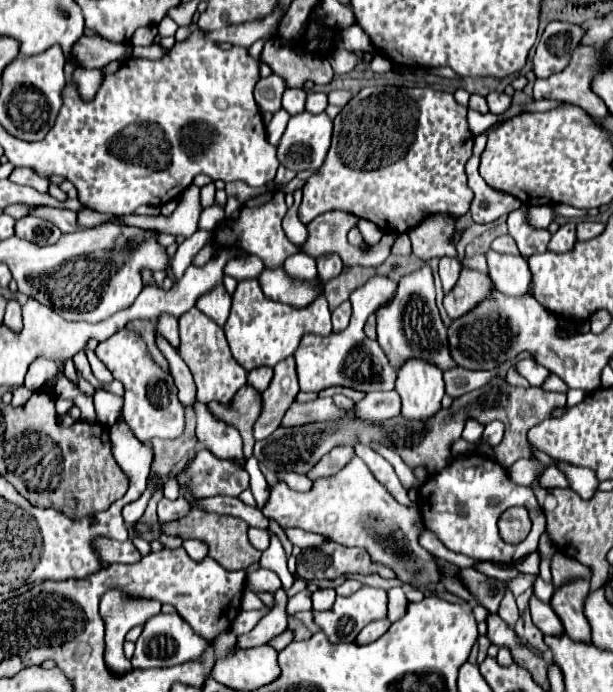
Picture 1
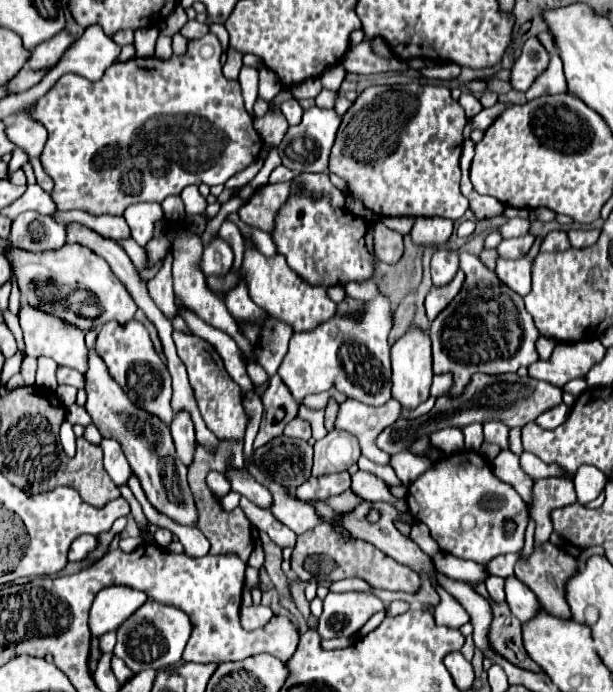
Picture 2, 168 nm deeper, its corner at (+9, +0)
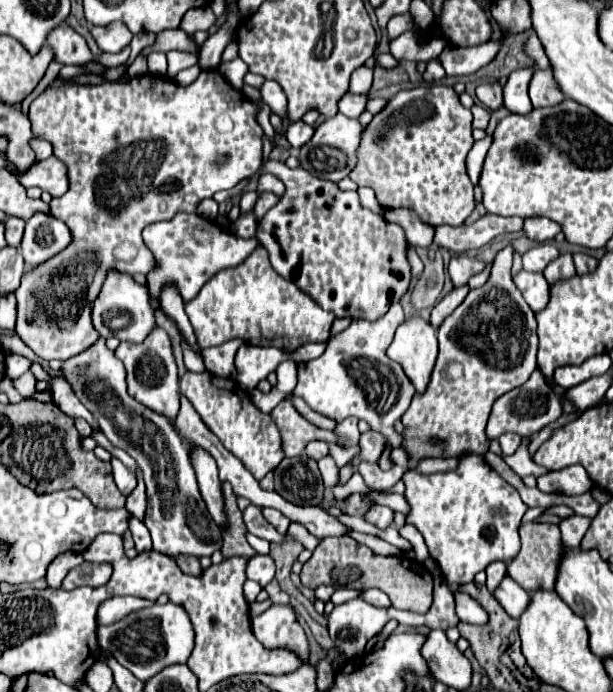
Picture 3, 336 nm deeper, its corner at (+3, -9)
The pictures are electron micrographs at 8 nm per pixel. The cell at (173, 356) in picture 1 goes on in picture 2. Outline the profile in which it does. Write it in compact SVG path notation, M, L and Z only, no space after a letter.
M180 410L174 414L174 420L170 424L172 430L172 438L174 438L174 446L176 446L176 454L184 464L192 462L192 454L194 454L194 424L192 418L186 410Z

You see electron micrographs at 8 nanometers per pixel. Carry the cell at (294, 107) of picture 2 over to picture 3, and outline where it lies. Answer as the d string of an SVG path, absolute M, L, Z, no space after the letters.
M294 121L288 131L286 131L286 139L292 145L292 149L300 149L302 145L306 145L314 135L314 127L306 125L304 121Z

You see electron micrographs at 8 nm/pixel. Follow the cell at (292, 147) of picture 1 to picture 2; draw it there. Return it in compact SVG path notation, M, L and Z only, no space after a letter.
M308 108L302 116L302 122L296 126L290 126L278 144L278 154L282 158L282 164L290 168L294 174L302 172L324 172L328 170L328 154L334 144L334 132L338 130L340 116L334 110L324 108Z

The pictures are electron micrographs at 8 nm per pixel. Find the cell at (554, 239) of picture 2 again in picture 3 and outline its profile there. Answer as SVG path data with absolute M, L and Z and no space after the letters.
M568 253L560 255L556 261L552 261L552 265L548 265L548 269L544 269L544 277L550 285L564 281L564 279L570 279L574 275L576 275L574 261L572 261L572 255L568 255Z

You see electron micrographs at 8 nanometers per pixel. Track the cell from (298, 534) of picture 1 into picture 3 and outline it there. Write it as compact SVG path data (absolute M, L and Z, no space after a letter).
M248 505L244 509L244 523L248 527L250 533L254 533L256 537L260 539L266 539L266 541L274 541L274 543L280 543L284 541L284 535L280 535L262 515L262 509L256 507L256 505Z

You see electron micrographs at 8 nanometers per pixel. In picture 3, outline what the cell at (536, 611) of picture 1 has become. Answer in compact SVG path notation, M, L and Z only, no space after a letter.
M508 575L496 587L494 597L504 607L504 611L514 619L518 619L520 613L524 611L524 605L528 605L528 593L514 579L510 579Z

